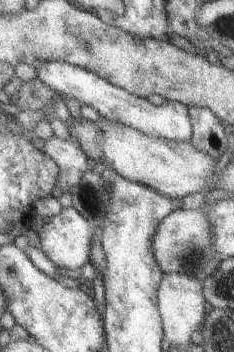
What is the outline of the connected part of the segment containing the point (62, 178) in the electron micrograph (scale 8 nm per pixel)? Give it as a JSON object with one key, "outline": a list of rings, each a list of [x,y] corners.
{"outline":[[[50,136],[44,140],[40,149],[58,168],[58,178],[55,187],[49,196],[58,198],[63,192],[69,192],[89,168],[88,159],[78,148],[78,145],[70,139],[63,140],[56,136]]]}

